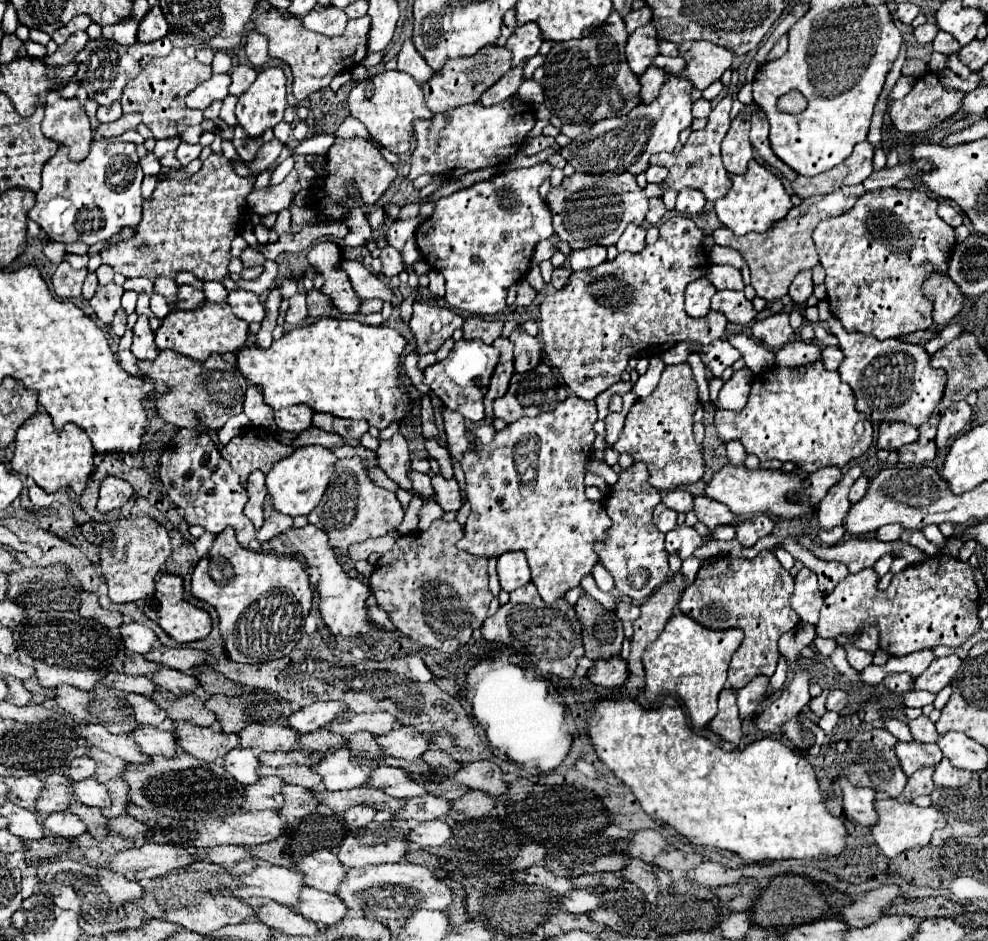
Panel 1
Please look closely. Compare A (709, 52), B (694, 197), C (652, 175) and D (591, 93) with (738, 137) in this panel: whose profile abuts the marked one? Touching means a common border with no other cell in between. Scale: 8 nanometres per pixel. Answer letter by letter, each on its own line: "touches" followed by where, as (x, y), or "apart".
A: apart
B: apart
C: apart
D: apart

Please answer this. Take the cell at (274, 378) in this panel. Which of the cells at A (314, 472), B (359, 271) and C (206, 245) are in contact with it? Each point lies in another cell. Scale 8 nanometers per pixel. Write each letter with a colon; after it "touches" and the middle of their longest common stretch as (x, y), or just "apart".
A: apart
B: apart
C: apart

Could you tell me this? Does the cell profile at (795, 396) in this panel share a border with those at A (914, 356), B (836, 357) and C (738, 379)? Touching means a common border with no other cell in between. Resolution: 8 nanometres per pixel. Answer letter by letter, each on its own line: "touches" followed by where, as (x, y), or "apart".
A: touches (854, 397)
B: touches (826, 368)
C: touches (744, 404)

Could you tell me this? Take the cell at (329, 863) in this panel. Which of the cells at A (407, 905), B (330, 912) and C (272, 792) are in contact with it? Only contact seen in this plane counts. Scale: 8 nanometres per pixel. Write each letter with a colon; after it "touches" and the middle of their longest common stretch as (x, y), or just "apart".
A: touches (341, 881)
B: touches (319, 889)
C: apart

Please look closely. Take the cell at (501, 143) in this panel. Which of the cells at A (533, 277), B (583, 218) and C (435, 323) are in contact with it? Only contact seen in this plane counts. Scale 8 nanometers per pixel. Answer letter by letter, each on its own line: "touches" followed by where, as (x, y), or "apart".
A: apart
B: apart
C: apart

